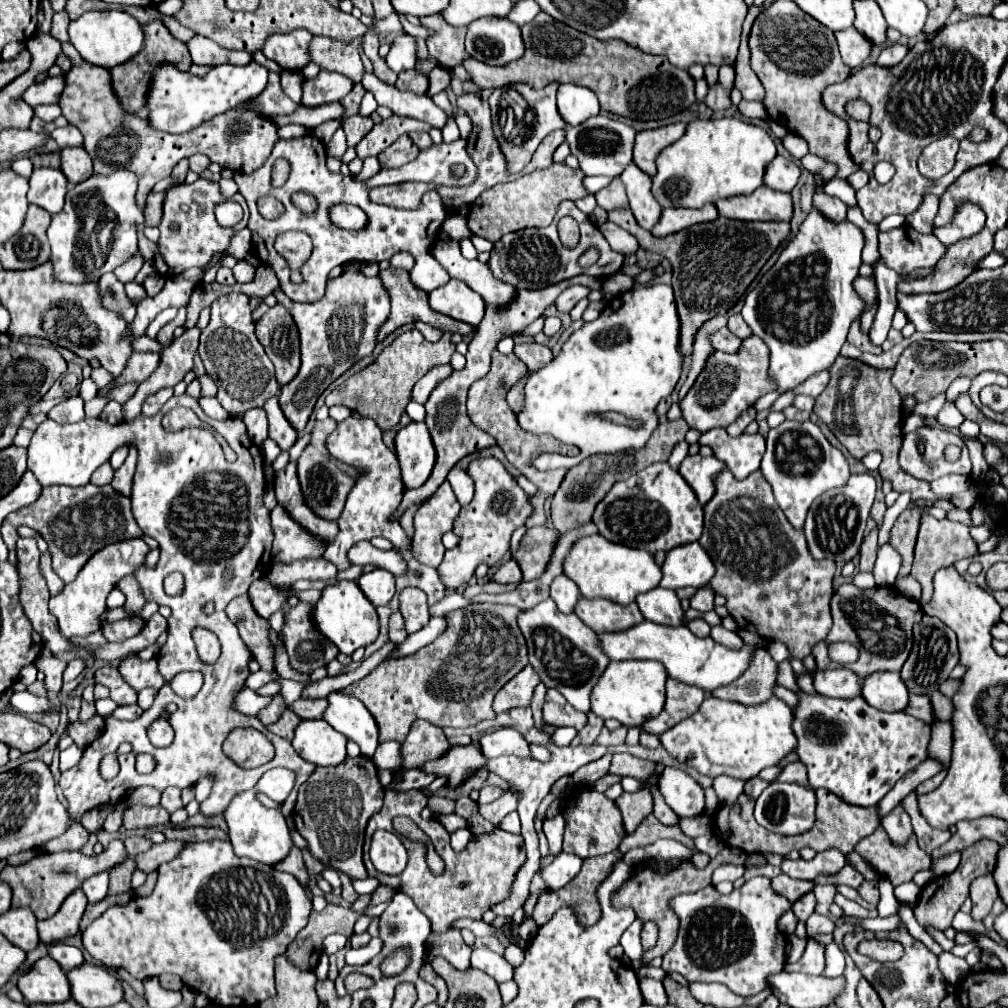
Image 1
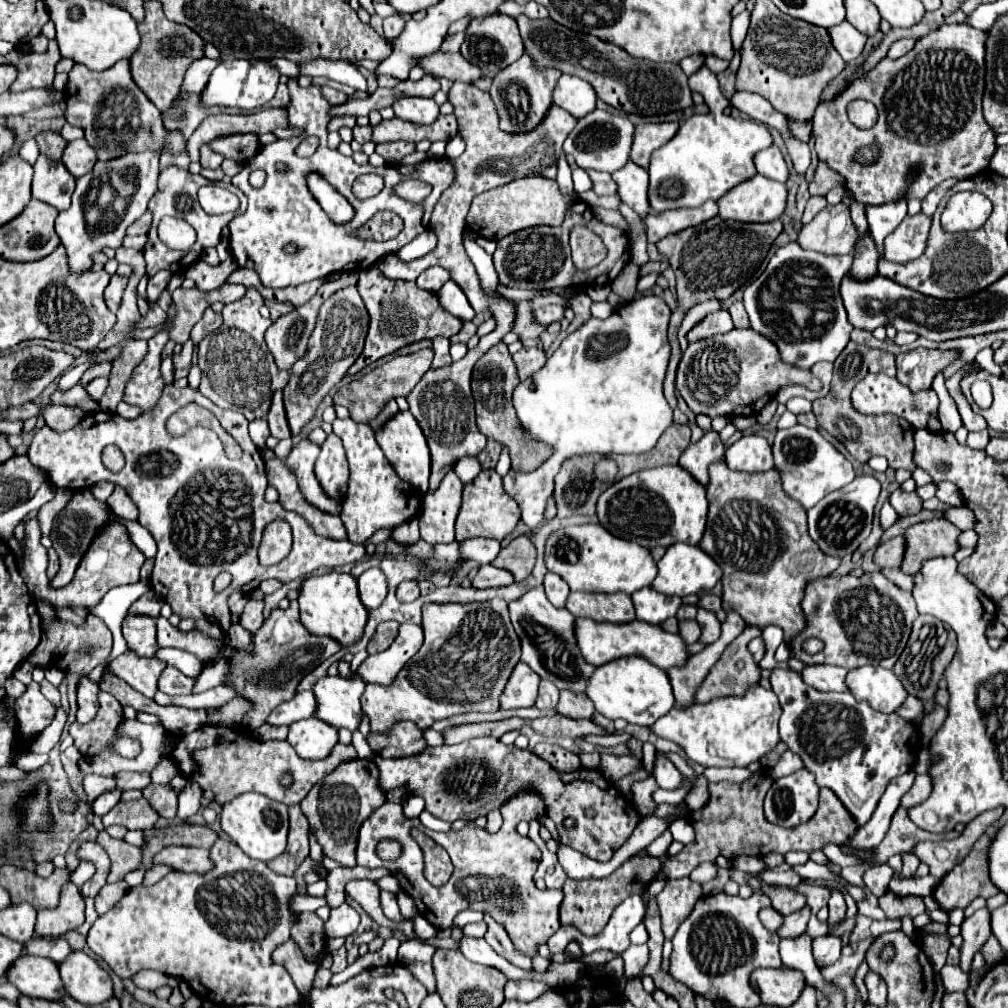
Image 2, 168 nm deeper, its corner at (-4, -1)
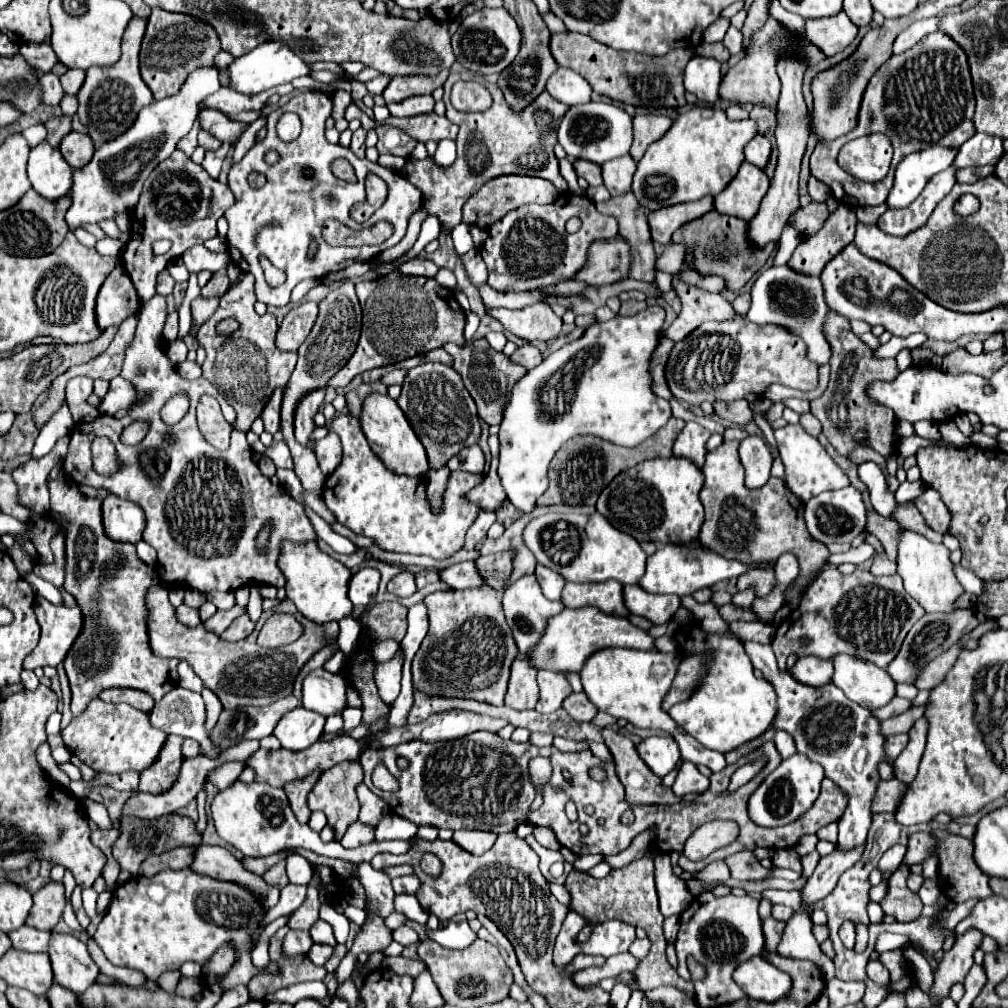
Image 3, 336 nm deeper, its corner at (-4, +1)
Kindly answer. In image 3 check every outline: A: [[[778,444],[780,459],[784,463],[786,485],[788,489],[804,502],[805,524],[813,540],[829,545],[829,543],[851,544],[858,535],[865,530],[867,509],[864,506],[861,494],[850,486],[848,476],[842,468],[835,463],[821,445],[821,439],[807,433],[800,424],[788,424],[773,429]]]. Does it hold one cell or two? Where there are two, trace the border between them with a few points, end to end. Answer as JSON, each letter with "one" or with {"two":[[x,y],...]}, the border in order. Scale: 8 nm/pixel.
{"A":{"two":[[849,486],[825,490],[811,496],[804,502]]}}

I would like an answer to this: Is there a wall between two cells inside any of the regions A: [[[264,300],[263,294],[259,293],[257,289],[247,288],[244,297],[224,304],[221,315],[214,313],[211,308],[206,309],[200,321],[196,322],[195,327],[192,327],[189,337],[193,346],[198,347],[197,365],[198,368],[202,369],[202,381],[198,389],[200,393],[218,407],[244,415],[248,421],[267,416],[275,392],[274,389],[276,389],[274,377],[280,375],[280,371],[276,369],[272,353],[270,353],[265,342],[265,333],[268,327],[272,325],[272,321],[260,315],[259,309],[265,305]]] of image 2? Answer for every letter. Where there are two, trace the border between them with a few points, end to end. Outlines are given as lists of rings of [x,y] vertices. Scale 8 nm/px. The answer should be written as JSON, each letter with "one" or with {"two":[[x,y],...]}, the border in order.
{"A":{"two":[[221,315],[219,326],[210,332],[197,346]]}}

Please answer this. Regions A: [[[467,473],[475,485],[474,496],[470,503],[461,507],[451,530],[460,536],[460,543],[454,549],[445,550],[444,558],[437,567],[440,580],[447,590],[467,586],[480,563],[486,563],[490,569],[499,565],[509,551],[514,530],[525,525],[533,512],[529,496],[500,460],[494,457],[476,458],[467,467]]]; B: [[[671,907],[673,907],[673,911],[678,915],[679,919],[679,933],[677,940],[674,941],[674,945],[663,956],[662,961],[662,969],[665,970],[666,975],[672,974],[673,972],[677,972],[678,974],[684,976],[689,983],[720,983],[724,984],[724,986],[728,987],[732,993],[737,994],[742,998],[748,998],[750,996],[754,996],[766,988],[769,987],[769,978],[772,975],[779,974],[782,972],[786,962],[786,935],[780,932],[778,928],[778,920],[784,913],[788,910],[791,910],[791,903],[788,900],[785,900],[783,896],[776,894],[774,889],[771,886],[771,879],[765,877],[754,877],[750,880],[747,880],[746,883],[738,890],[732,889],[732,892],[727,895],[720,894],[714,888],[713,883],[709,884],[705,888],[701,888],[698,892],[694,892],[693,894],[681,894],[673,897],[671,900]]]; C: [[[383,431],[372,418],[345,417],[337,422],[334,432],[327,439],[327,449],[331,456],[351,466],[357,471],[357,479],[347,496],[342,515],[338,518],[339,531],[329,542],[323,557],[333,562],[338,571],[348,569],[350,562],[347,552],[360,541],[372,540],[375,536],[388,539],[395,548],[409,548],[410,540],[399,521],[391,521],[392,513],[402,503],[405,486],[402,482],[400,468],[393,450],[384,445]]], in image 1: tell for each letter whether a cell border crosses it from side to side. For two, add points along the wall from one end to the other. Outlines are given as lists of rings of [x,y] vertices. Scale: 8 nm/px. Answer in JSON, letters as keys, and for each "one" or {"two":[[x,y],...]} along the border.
{"A":"one","B":"one","C":"one"}

